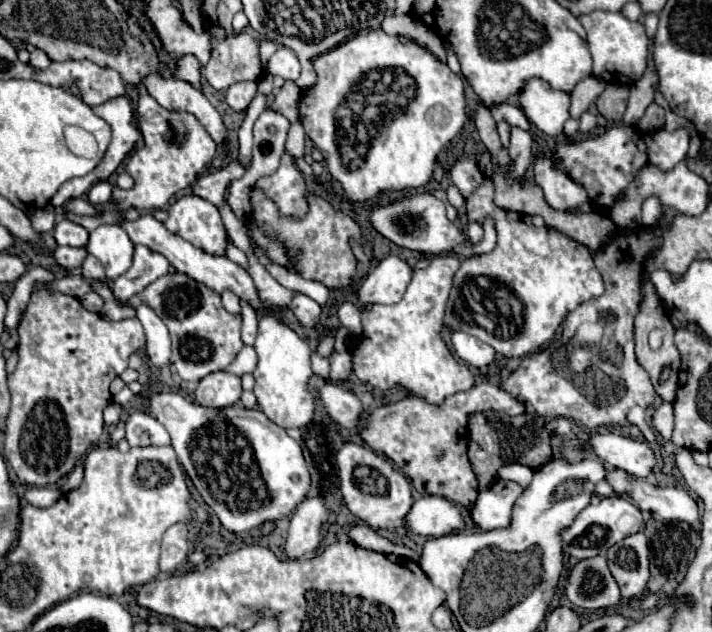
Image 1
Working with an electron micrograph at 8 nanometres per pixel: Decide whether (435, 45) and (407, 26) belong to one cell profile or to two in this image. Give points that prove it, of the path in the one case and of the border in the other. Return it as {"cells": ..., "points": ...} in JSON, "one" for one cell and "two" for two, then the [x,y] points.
{"cells":"one","points":[[421,34]]}

